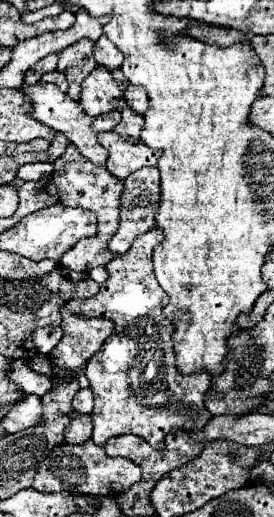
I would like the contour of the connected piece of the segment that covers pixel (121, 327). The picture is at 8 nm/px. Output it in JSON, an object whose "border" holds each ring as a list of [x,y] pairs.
{"border":[[[159,226],[137,236],[125,254],[117,254],[113,262],[105,266],[109,280],[101,284],[97,296],[87,298],[85,302],[69,300],[65,304],[75,316],[107,318],[115,324],[113,334],[85,366],[85,376],[89,378],[89,388],[95,396],[91,412],[93,442],[99,446],[105,446],[113,436],[133,434],[161,450],[165,448],[169,430],[203,428],[211,420],[211,414],[203,404],[205,392],[211,386],[209,376],[205,372],[183,376],[177,374],[175,368],[171,340],[173,326],[169,326],[169,320],[163,314],[169,296],[161,290],[151,268],[151,252],[161,238],[163,230]]]}

